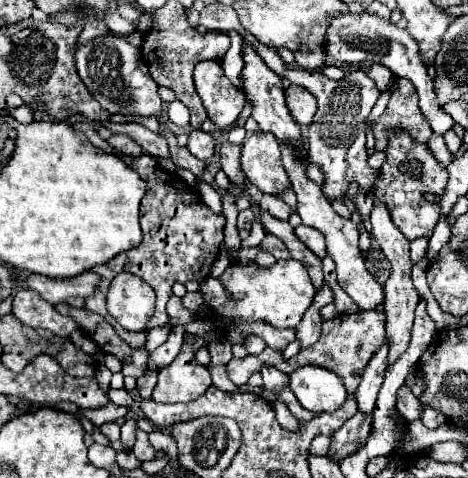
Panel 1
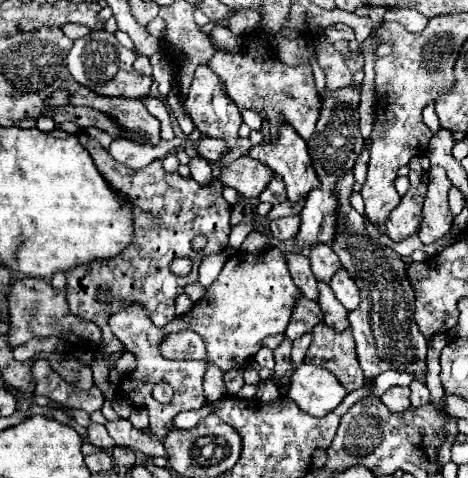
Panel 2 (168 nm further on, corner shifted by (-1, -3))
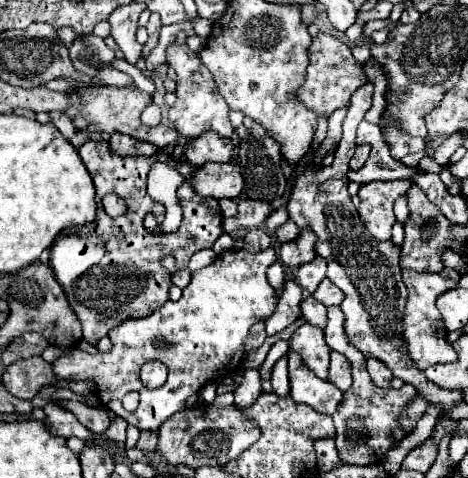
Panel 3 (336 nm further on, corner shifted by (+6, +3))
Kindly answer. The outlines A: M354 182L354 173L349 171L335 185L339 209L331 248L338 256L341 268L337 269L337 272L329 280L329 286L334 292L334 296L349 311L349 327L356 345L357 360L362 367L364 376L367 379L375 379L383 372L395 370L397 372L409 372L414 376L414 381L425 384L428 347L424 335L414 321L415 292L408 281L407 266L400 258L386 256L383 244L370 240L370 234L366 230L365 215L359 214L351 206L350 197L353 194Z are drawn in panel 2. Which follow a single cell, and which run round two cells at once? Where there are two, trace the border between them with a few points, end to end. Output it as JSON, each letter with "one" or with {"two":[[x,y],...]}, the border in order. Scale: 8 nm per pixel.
{"A":{"two":[[341,267],[355,283],[359,292],[359,304],[349,311]]}}

